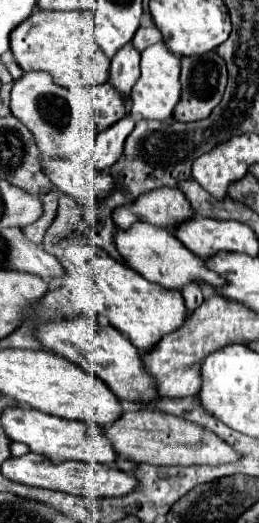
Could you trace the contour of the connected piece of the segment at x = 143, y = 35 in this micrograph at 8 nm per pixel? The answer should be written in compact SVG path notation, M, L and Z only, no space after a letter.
M149 23L149 27L137 29L137 33L135 33L135 37L133 37L131 43L135 45L135 49L143 51L145 47L149 47L149 45L153 45L157 41L161 41L161 31L157 31L155 23Z

